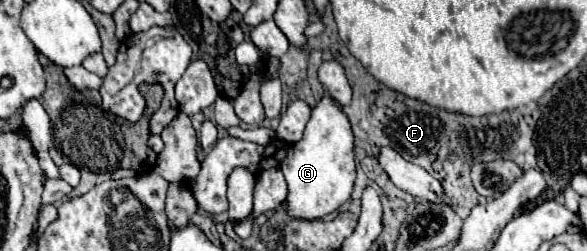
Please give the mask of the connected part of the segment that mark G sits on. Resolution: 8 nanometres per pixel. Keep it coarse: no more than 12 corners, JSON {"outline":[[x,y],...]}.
{"outline":[[324,96],[280,162],[286,212],[320,220],[350,200],[354,134]]}

